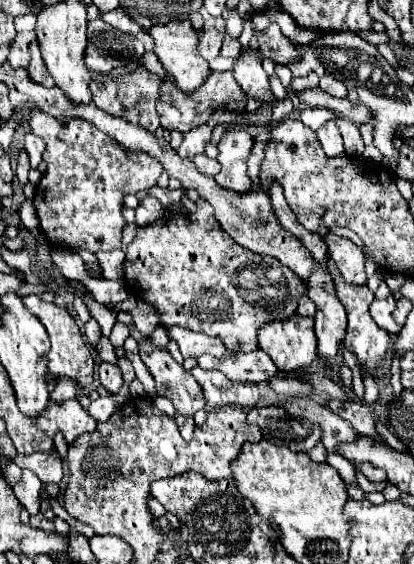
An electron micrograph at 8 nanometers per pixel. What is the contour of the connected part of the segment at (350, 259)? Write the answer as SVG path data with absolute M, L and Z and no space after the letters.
M328 233L324 237L324 243L330 251L330 259L338 265L340 273L348 283L364 285L366 283L366 273L364 273L364 257L360 249L346 237L338 237L334 233Z

